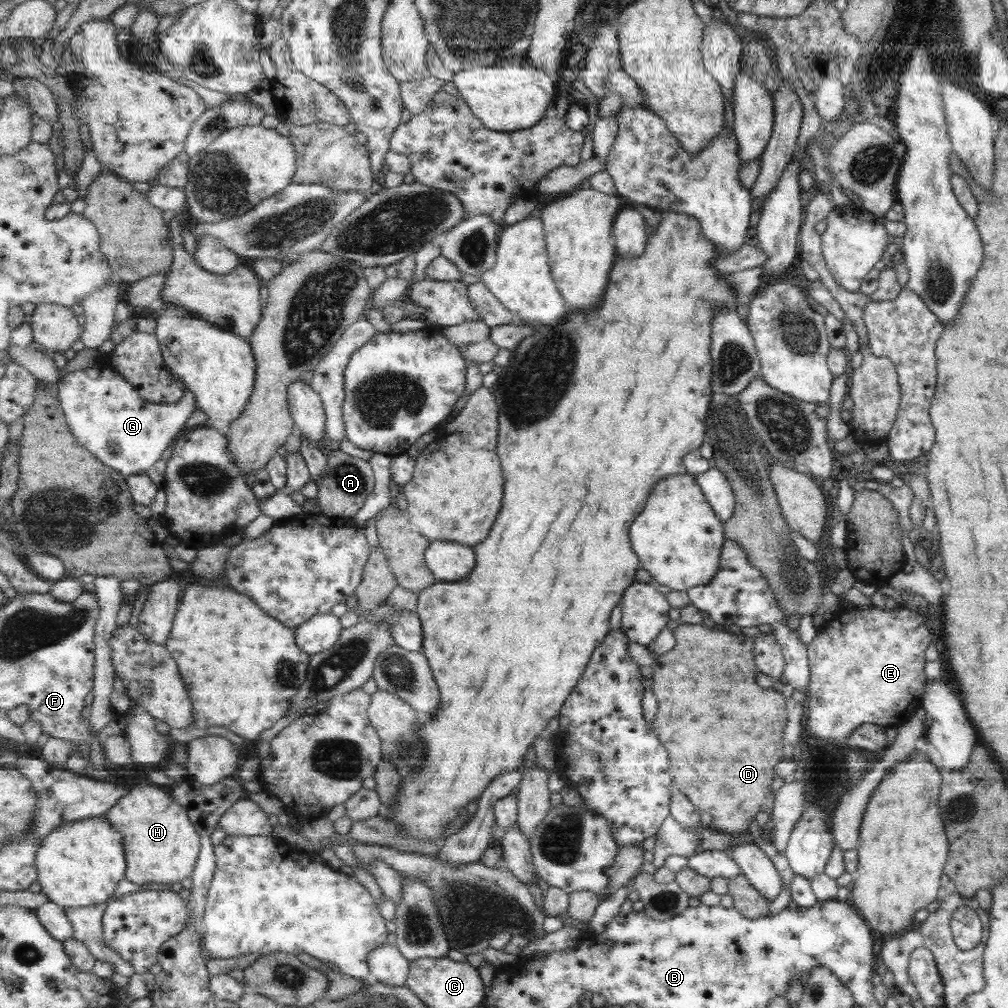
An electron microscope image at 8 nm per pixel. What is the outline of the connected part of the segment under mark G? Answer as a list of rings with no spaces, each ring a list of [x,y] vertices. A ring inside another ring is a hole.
[[[110,353],[85,370],[63,374],[59,380],[60,401],[68,418],[68,425],[80,446],[87,446],[97,459],[125,477],[147,472],[154,467],[163,452],[176,443],[187,429],[185,424],[198,409],[197,399],[176,374],[171,376],[183,388],[184,397],[173,405],[157,405],[144,397],[109,364]]]

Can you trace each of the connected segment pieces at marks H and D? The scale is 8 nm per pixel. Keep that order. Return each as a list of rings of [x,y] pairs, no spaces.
[[[151,784],[132,786],[132,789],[106,812],[104,818],[124,836],[128,860],[127,880],[138,885],[150,882],[173,884],[194,874],[200,859],[202,842],[187,812],[169,792]]]
[[[683,623],[674,628],[674,633],[676,647],[657,656],[651,666],[651,689],[658,704],[652,727],[661,743],[668,748],[676,788],[689,798],[699,812],[707,812],[711,816],[719,832],[739,835],[748,830],[757,812],[771,814],[774,793],[769,785],[774,775],[774,766],[783,759],[781,730],[787,718],[785,698],[771,687],[762,688],[755,684],[758,670],[754,664],[754,650],[751,650],[754,648],[754,640],[749,636],[742,633],[735,636],[703,625]]]

